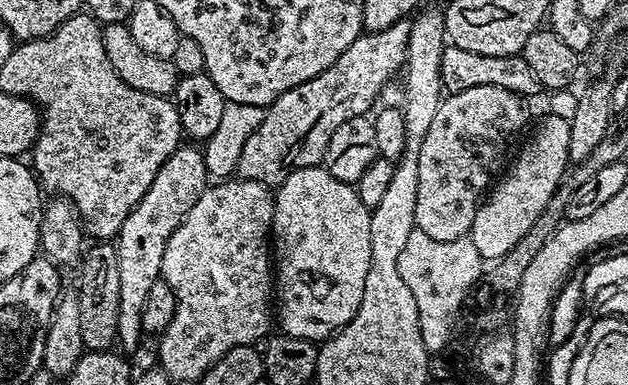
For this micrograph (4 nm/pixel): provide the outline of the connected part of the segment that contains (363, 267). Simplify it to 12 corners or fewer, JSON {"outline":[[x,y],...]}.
{"outline":[[323,167],[276,190],[284,336],[321,343],[359,311],[370,212]]}

